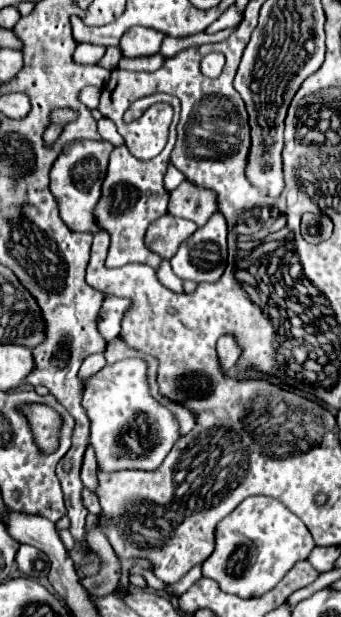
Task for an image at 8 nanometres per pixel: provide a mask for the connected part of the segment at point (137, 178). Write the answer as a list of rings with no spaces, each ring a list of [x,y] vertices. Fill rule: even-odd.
[[[151,94],[145,98],[139,98],[127,112],[125,112],[125,122],[133,122],[137,120],[151,104],[164,102],[173,106],[174,116],[169,127],[168,140],[163,152],[149,162],[137,160],[135,156],[131,156],[131,152],[121,146],[115,148],[111,152],[111,160],[109,160],[109,172],[107,178],[103,182],[103,196],[95,208],[95,216],[101,228],[107,228],[110,234],[111,243],[109,246],[105,265],[108,268],[117,268],[129,264],[129,262],[141,262],[141,264],[149,264],[151,268],[159,268],[161,266],[161,256],[149,252],[149,248],[143,244],[143,236],[147,226],[157,220],[159,216],[167,214],[167,204],[169,204],[169,192],[163,186],[163,176],[167,172],[167,166],[170,164],[170,155],[175,146],[177,139],[176,127],[179,122],[181,103],[177,97],[169,97],[167,94]]]

